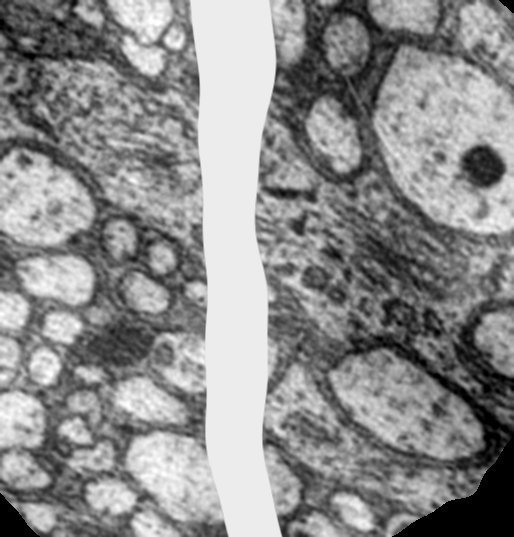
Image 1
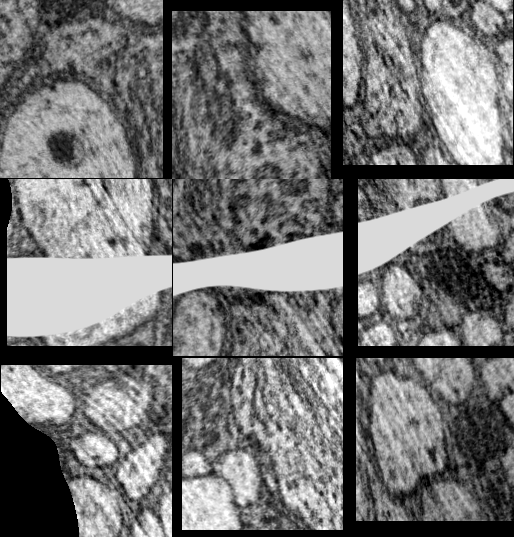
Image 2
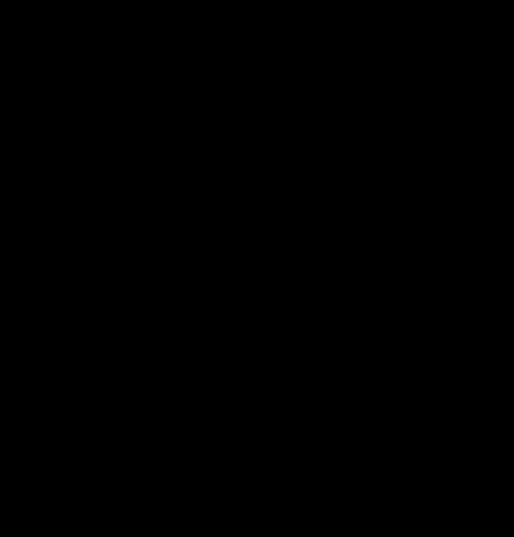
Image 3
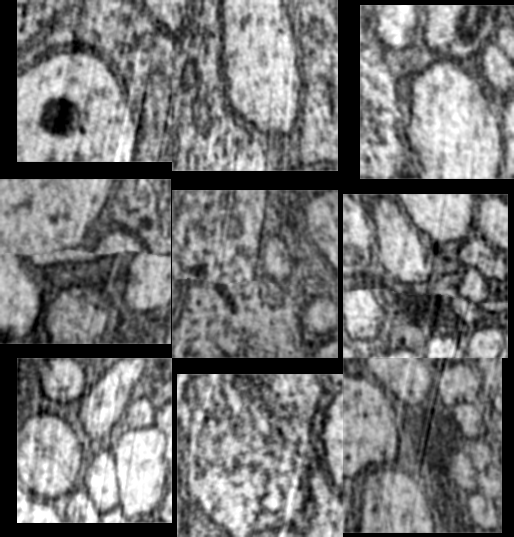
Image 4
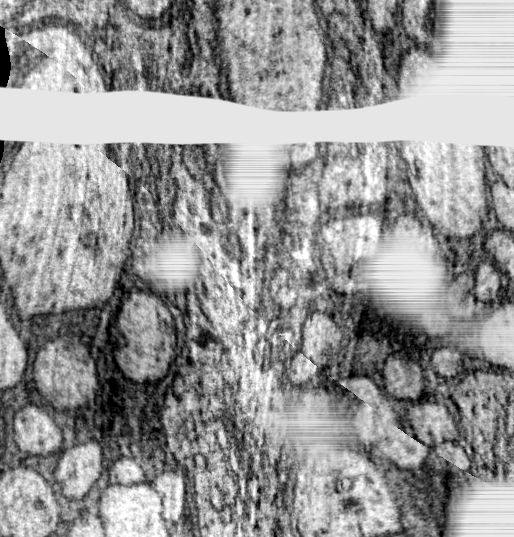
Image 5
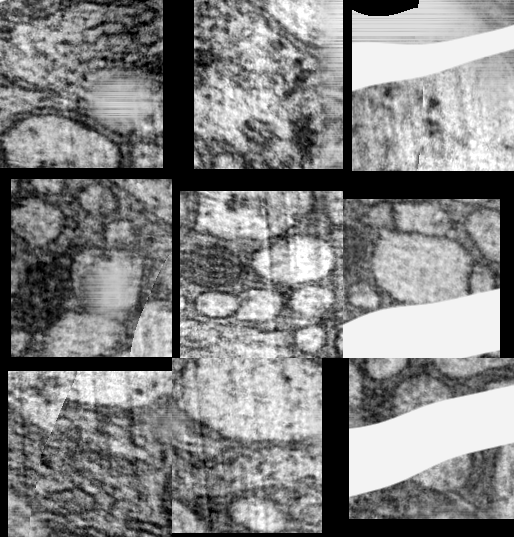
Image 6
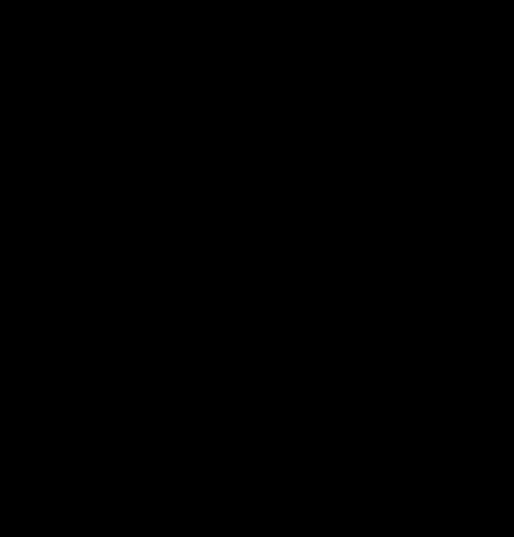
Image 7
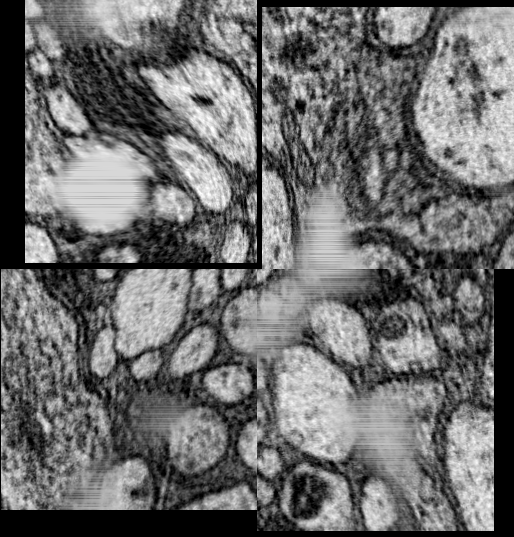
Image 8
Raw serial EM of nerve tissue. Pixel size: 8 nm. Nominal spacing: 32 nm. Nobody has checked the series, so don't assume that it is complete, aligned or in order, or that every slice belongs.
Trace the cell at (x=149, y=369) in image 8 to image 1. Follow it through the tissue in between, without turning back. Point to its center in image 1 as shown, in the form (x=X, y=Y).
(x=174, y=38)

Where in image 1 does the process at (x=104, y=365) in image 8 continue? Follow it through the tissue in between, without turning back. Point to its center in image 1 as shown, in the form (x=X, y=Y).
(x=148, y=61)

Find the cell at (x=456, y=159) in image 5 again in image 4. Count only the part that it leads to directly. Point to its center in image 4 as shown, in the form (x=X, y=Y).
(x=460, y=148)

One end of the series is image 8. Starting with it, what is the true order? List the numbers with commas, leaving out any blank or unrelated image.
8, 6, 5, 2, 4, 1

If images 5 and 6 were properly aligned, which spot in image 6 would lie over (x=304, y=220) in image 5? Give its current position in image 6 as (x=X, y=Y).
(x=153, y=244)

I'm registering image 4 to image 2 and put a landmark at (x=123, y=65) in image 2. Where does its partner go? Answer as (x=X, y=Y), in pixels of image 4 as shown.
(x=142, y=58)

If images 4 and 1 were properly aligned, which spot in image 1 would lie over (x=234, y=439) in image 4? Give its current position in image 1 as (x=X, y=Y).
(x=115, y=117)

